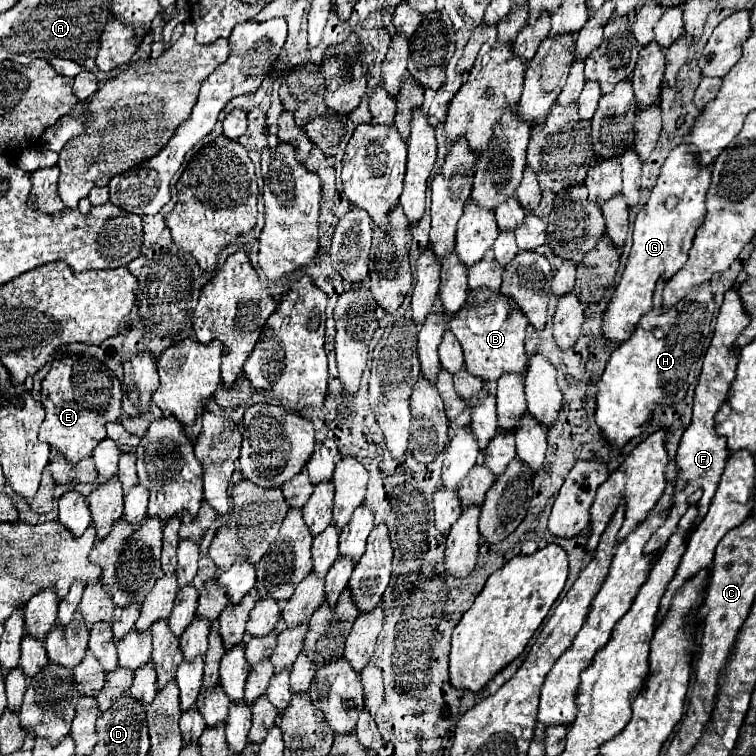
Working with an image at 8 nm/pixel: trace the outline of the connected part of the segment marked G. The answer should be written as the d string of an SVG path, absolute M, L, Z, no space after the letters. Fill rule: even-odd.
M678 145L670 151L660 169L658 183L652 189L648 203L638 211L634 221L634 243L626 269L616 285L612 301L602 315L602 341L604 347L616 349L624 343L640 317L652 309L652 293L658 279L670 279L686 261L696 229L704 221L706 191L710 187L710 169L698 165L692 145Z

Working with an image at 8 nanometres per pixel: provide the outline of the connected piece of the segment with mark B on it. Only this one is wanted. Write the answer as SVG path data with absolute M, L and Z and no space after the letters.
M472 289L464 301L464 307L448 321L448 327L460 341L466 369L472 375L484 381L496 381L504 373L524 373L528 365L524 351L528 319L512 297L506 297L500 291Z

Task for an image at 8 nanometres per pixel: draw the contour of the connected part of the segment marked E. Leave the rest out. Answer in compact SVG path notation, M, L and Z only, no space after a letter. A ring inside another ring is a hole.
M58 355L52 361L48 375L42 381L42 405L46 409L46 419L40 425L40 441L54 445L66 455L68 463L82 461L92 455L92 449L106 437L106 423L116 421L122 415L122 389L118 377L92 355Z

